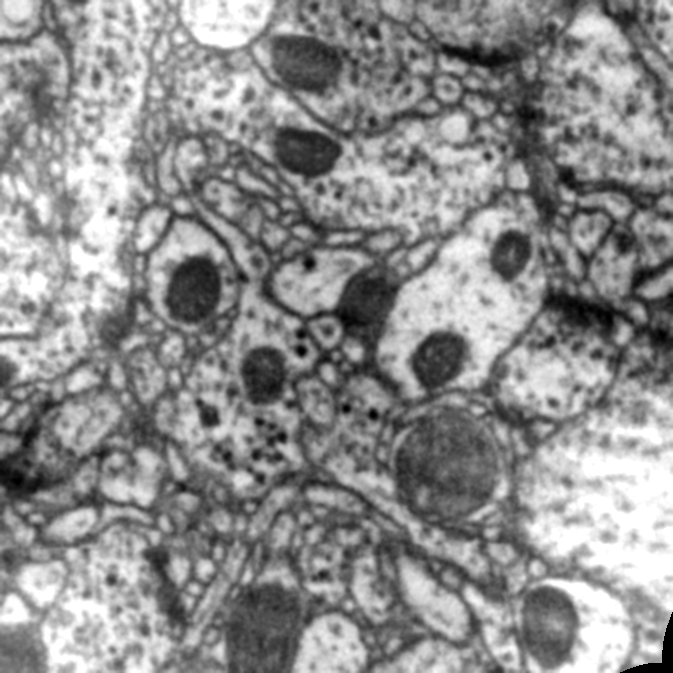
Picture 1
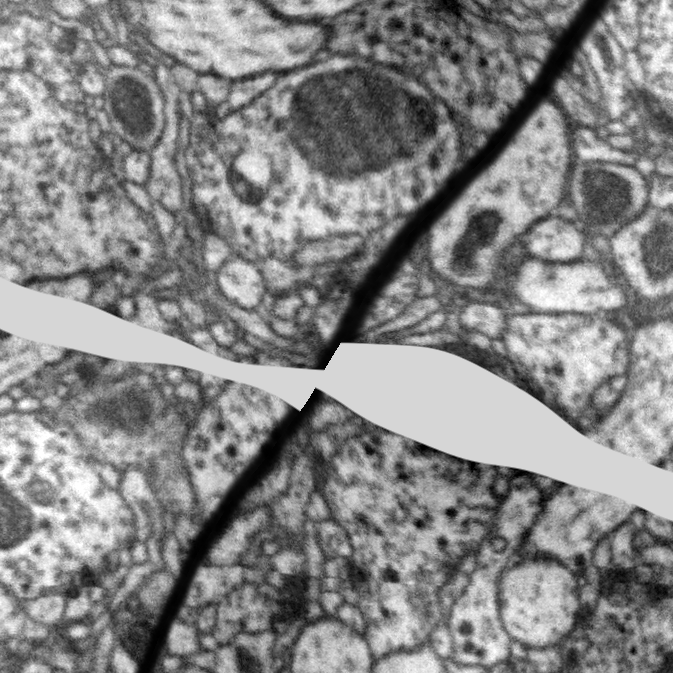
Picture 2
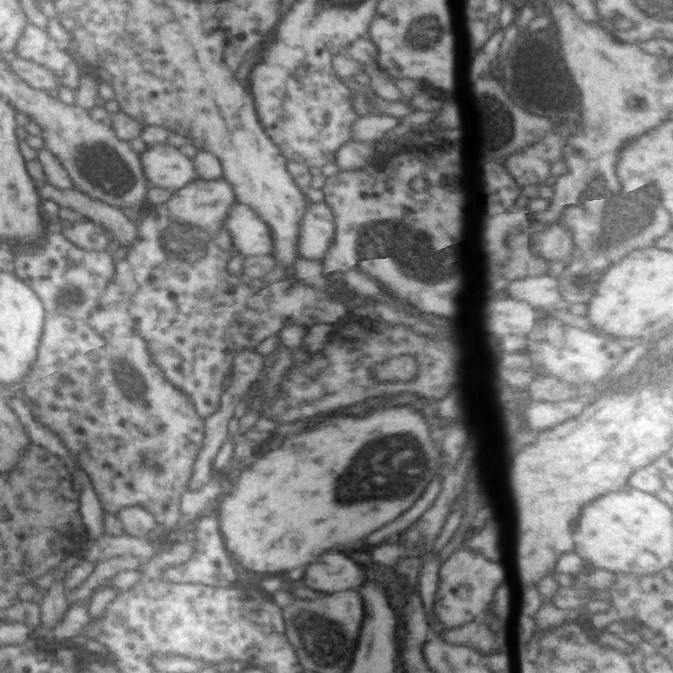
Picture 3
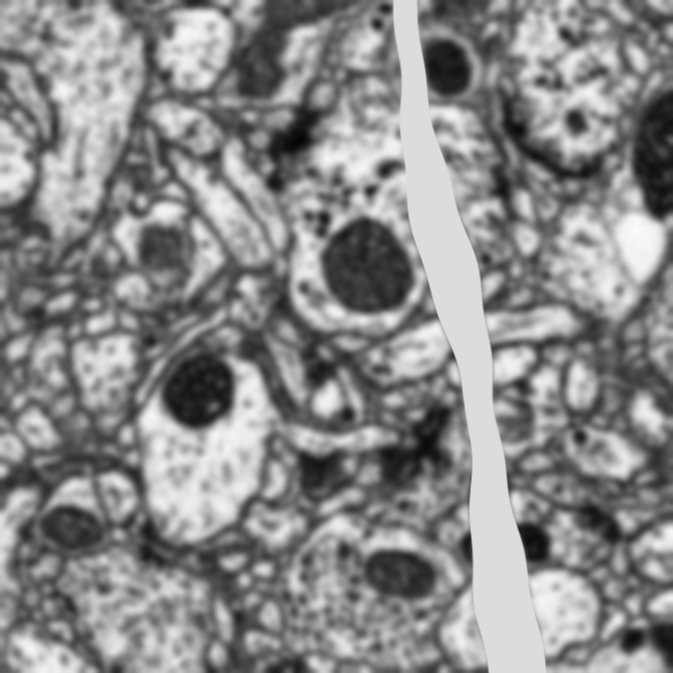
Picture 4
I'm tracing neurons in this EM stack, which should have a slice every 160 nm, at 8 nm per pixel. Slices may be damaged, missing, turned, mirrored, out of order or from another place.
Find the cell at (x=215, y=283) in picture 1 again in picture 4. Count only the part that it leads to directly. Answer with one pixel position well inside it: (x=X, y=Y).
(x=502, y=367)

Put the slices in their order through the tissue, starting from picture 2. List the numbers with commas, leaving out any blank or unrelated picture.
2, 3, 4, 1

